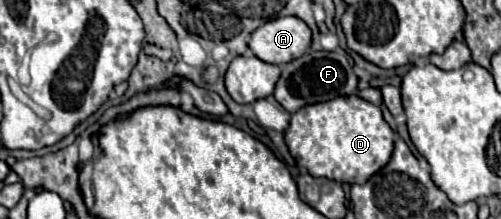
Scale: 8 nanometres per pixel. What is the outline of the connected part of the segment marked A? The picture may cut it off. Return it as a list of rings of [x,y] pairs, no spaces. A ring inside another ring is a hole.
[[[278,17],[264,23],[250,37],[248,47],[264,63],[284,65],[306,53],[312,45],[310,27],[298,17]]]

